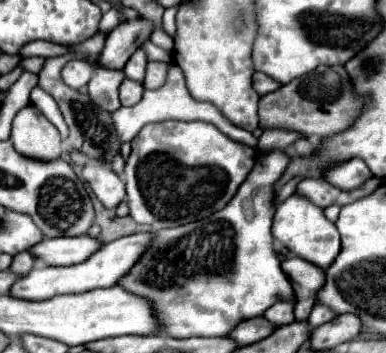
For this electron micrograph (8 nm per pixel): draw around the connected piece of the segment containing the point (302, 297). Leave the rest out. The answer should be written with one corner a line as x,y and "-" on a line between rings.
286,258
282,260
282,270
286,272
288,280
292,282
292,288
296,292
296,308
294,308
294,316
296,320
306,320
310,314
310,308
314,306
314,296
318,292
318,288
324,284
324,272
302,260
302,258

